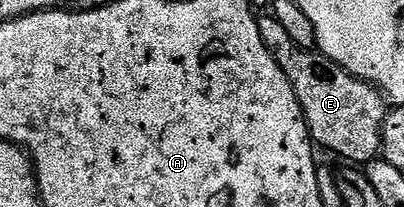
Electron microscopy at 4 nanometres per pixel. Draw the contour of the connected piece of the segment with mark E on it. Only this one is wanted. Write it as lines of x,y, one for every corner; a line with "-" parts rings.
274,23
272,27
264,29
265,44
295,90
295,98
303,110
305,125
314,145
342,156
353,166
364,166
370,160
378,159
380,130
387,115
384,95
358,76
352,76
346,68
339,67
334,60
321,55
320,51
300,48
291,42
291,34
287,34
281,24

